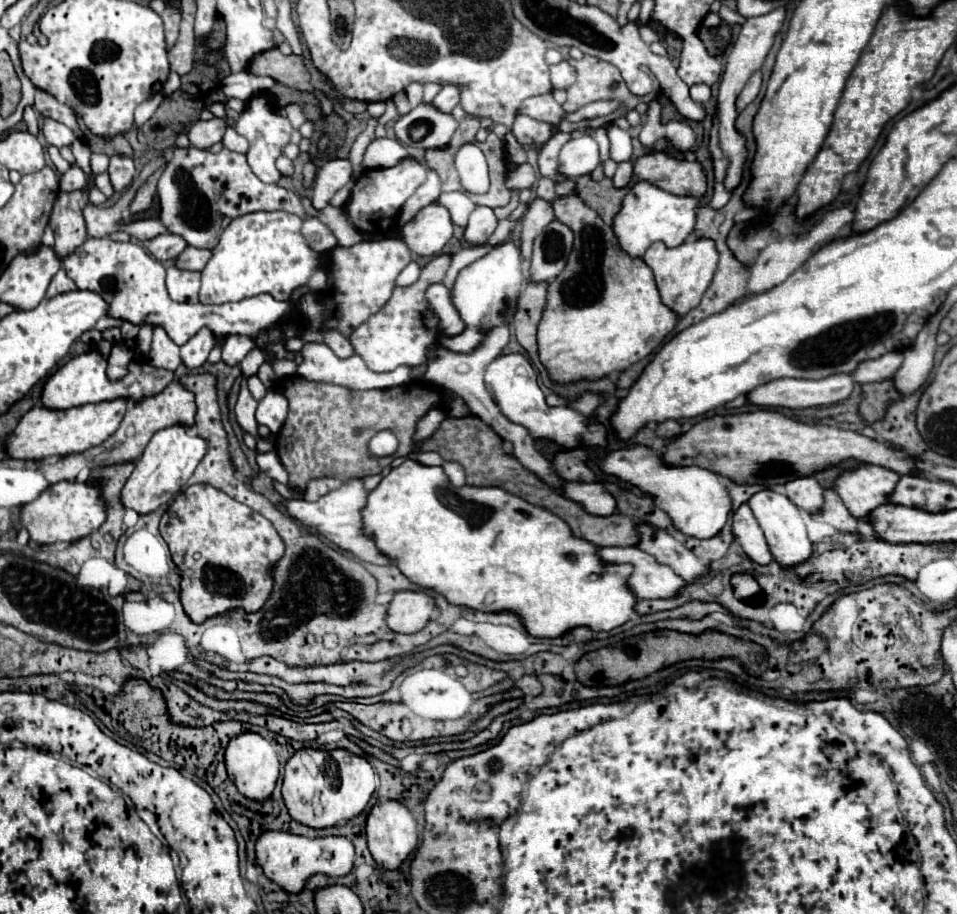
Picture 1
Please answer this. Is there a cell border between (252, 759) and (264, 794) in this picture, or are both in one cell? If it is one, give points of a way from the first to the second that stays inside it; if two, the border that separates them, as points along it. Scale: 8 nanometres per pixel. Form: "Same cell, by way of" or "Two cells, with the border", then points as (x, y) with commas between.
Same cell, by way of (256, 778)

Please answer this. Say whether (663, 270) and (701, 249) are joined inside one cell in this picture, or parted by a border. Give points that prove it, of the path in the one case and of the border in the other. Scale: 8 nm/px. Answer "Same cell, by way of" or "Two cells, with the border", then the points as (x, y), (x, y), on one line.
Same cell, by way of (675, 269), (687, 269)

